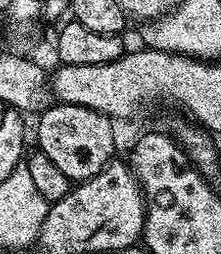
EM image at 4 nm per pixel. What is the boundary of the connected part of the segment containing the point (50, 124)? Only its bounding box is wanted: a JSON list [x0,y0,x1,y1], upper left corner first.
[37,102,114,181]

